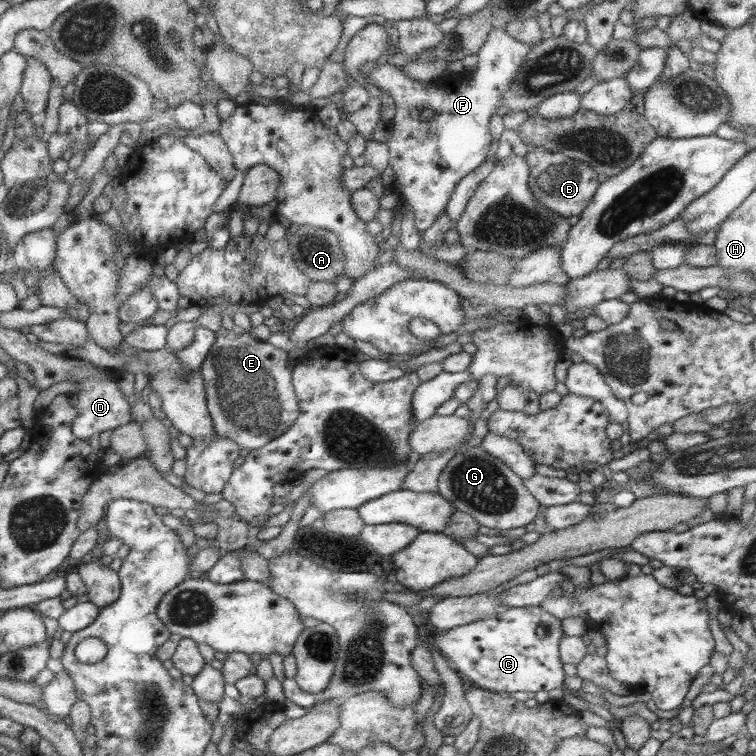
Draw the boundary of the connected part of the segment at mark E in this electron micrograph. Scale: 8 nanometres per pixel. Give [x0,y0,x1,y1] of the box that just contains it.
[199,327,298,451]

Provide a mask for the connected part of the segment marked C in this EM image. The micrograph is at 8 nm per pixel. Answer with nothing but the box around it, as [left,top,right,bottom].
[431,606,566,693]

